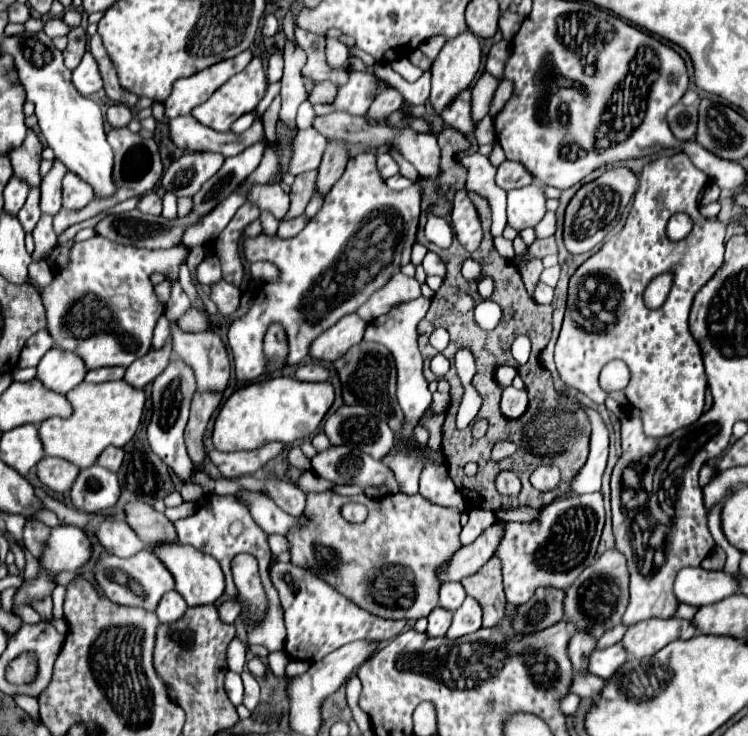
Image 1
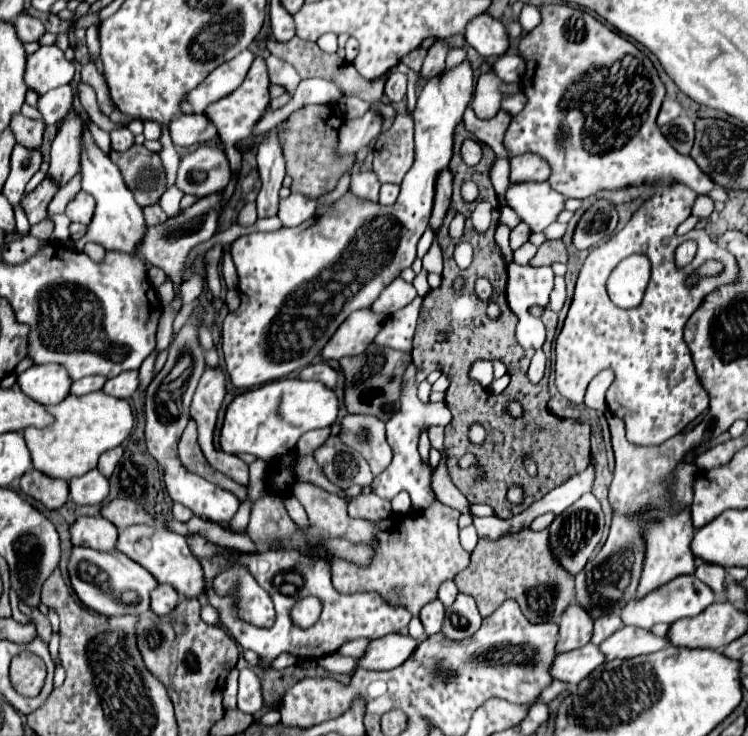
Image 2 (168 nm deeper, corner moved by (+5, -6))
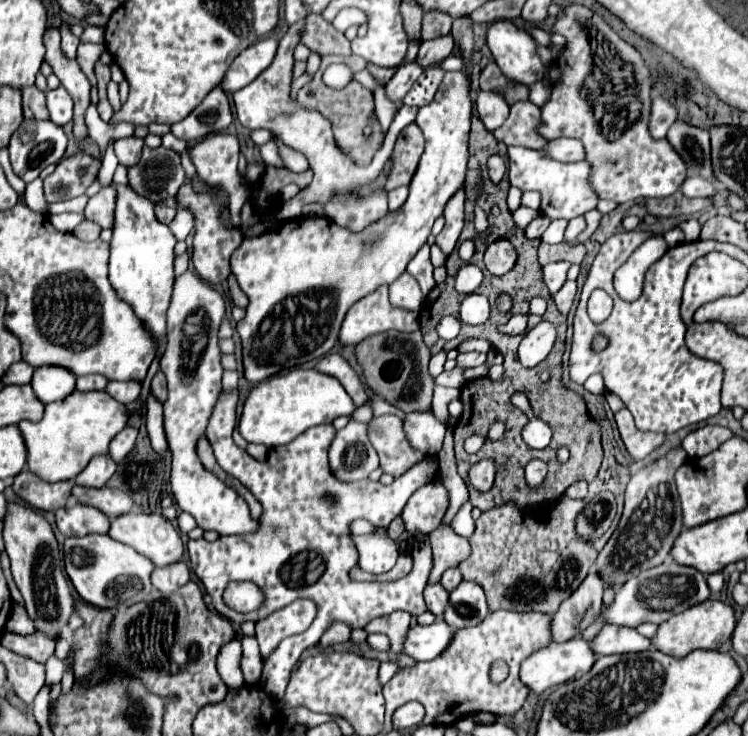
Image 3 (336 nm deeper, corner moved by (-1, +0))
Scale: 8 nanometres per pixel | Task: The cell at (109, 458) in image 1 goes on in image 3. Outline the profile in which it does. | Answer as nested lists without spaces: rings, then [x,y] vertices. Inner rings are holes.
[[[126,427],[126,429],[122,429],[122,431],[110,441],[110,457],[112,457],[116,463],[120,463],[120,461],[128,455],[128,451],[134,447],[136,435],[138,435],[138,431],[136,431],[134,427]]]

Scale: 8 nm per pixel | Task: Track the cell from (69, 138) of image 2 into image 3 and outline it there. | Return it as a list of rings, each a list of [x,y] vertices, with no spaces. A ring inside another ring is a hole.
[[[54,27],[46,29],[44,35],[44,45],[46,45],[46,61],[54,69],[54,75],[60,79],[60,83],[66,87],[70,97],[74,99],[74,127],[72,133],[76,137],[76,143],[82,145],[84,139],[88,137],[88,129],[84,123],[86,109],[90,105],[90,83],[82,69],[78,67],[76,61],[68,61],[62,51],[60,51],[60,31]]]

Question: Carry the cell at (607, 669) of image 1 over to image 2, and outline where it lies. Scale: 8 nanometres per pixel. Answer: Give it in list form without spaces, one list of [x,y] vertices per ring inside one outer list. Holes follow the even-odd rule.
[[[588,643],[570,653],[556,655],[550,667],[550,675],[568,685],[578,685],[584,677],[588,677],[602,663],[604,663],[604,655],[598,651],[596,645]]]

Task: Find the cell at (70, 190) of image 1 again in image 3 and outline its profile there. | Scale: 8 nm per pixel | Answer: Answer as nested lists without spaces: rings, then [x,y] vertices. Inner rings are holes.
[[[104,187],[104,189],[100,189],[100,193],[90,197],[90,201],[84,209],[84,215],[86,215],[86,219],[108,229],[108,227],[112,227],[114,203],[116,203],[116,191],[112,187]]]

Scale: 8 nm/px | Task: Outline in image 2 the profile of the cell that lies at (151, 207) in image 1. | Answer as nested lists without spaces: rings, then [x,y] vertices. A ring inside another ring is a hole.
[[[148,205],[148,207],[144,207],[144,217],[146,217],[148,225],[158,225],[158,223],[164,223],[168,219],[168,215],[162,211],[160,205]]]

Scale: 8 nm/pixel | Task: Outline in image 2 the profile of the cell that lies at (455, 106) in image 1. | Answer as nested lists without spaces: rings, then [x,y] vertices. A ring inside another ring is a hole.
[[[472,107],[466,109],[464,113],[464,125],[470,133],[474,133],[482,143],[486,143],[498,157],[510,159],[508,149],[504,147],[504,133],[512,121],[512,115],[506,111],[498,111],[498,115],[490,121],[482,121],[474,115]]]

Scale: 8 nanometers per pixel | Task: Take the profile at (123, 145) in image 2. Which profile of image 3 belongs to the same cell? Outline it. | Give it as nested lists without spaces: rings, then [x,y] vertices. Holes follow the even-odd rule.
[[[124,137],[124,139],[118,139],[114,143],[114,151],[116,151],[116,157],[120,159],[120,163],[124,167],[132,167],[138,163],[140,159],[140,151],[144,147],[144,141],[140,137]]]

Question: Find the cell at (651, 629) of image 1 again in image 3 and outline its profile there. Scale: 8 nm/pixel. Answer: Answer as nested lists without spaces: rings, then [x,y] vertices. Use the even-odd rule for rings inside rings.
[[[606,625],[598,637],[592,641],[594,653],[600,655],[614,655],[614,653],[638,653],[652,647],[652,641],[640,635],[632,627],[614,627]]]

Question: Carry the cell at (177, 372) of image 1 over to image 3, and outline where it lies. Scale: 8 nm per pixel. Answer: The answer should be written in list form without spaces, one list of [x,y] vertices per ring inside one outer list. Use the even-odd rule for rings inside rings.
[[[186,271],[176,279],[172,303],[168,309],[168,345],[160,359],[160,369],[164,371],[168,381],[168,397],[164,403],[164,431],[166,431],[168,449],[172,453],[170,485],[178,507],[182,511],[188,511],[196,519],[198,527],[202,527],[204,531],[214,529],[220,535],[244,535],[258,531],[260,523],[252,519],[246,501],[232,487],[224,485],[218,477],[214,477],[208,469],[204,469],[196,455],[196,441],[200,435],[204,435],[208,417],[222,389],[222,365],[220,365],[220,347],[218,347],[218,327],[222,317],[224,317],[224,299],[216,289],[206,285],[200,277],[196,277],[190,271]]]

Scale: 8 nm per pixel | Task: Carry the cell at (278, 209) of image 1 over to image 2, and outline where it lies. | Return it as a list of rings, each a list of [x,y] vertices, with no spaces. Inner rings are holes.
[[[292,193],[286,199],[280,199],[280,211],[278,217],[282,221],[282,225],[286,227],[296,227],[302,221],[306,221],[308,217],[314,217],[316,213],[316,203],[318,199],[312,197],[304,197],[300,193]]]

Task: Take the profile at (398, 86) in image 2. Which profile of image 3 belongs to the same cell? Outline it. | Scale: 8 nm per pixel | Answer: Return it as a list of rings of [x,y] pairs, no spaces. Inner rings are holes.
[[[450,35],[432,39],[432,41],[422,41],[416,63],[422,65],[422,69],[438,65],[452,53],[452,49],[454,49],[454,39]]]

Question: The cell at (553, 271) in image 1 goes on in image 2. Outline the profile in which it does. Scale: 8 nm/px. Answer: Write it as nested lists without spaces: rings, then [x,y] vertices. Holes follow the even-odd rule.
[[[556,277],[554,291],[552,291],[552,295],[550,295],[548,307],[550,307],[554,313],[558,313],[558,311],[562,309],[564,301],[566,301],[566,283],[564,283],[564,277]]]

